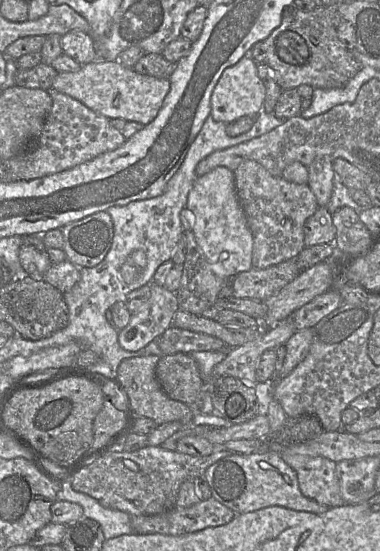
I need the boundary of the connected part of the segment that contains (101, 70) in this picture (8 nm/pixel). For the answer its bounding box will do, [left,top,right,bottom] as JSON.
[52,60,170,125]

